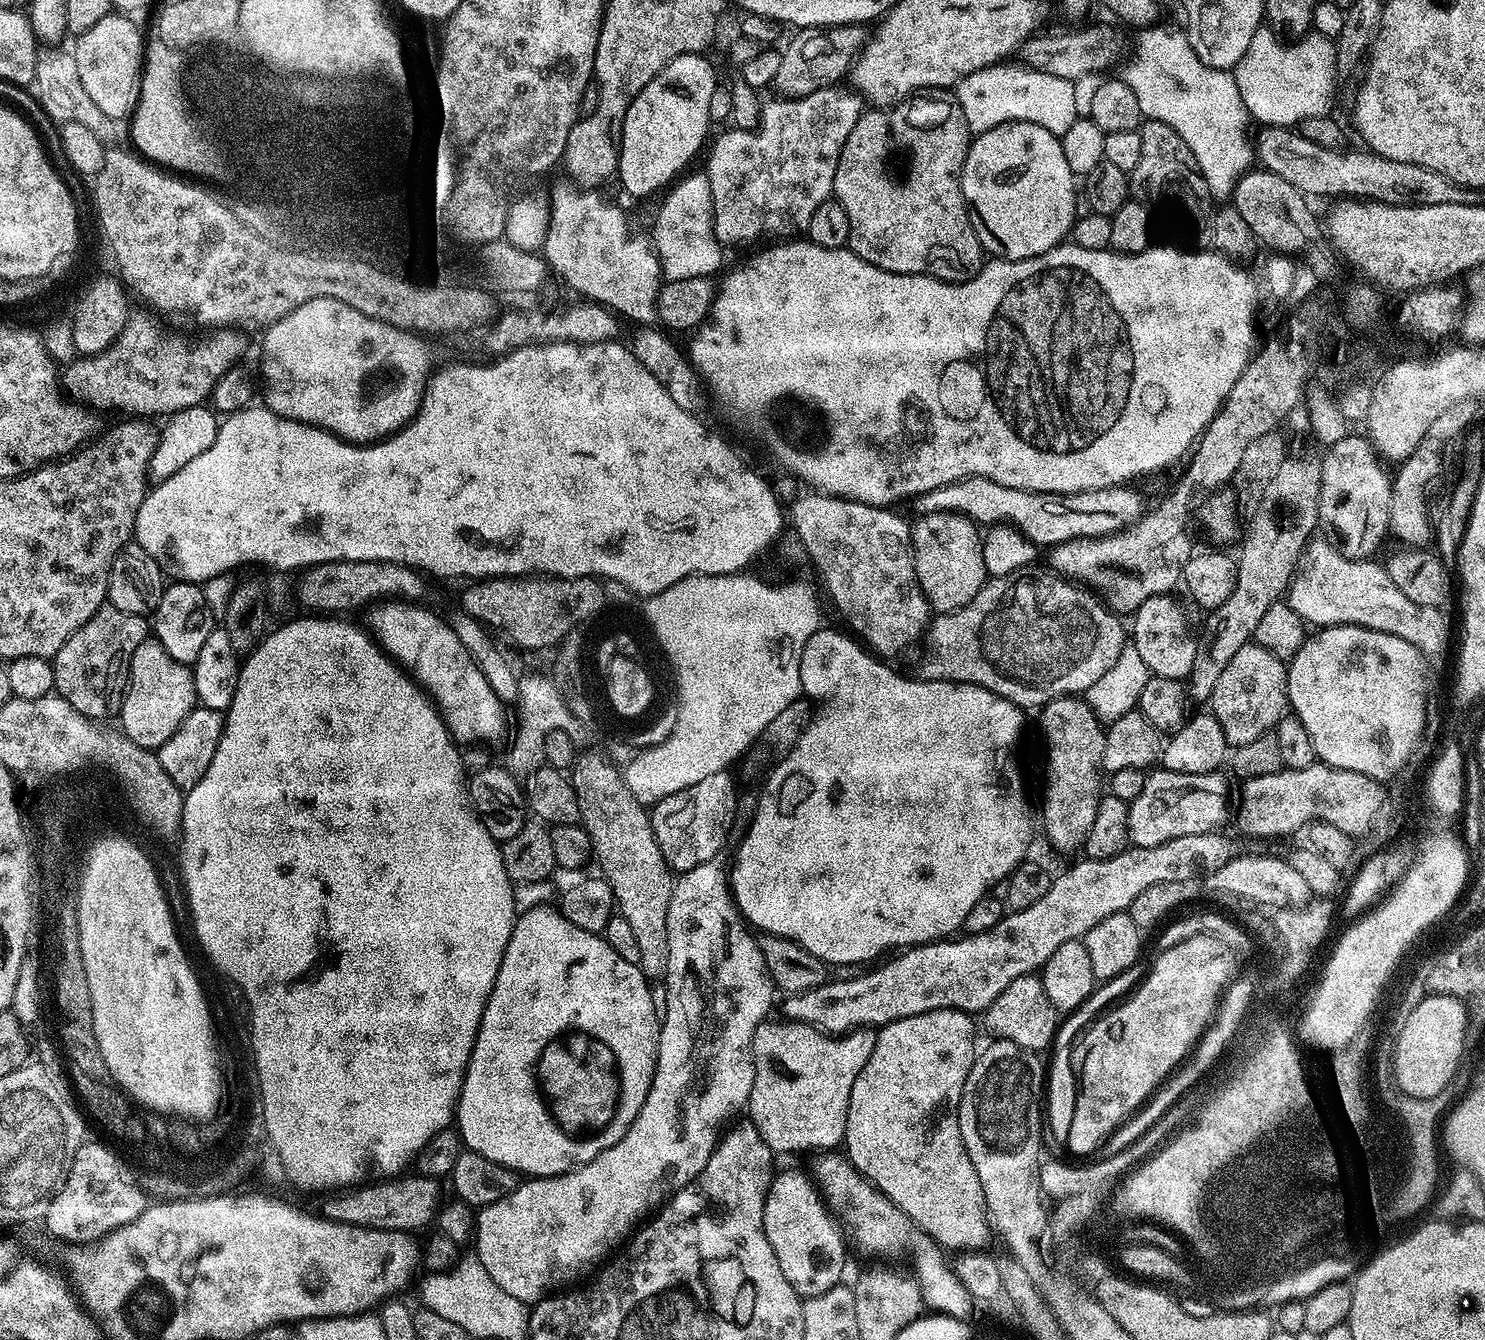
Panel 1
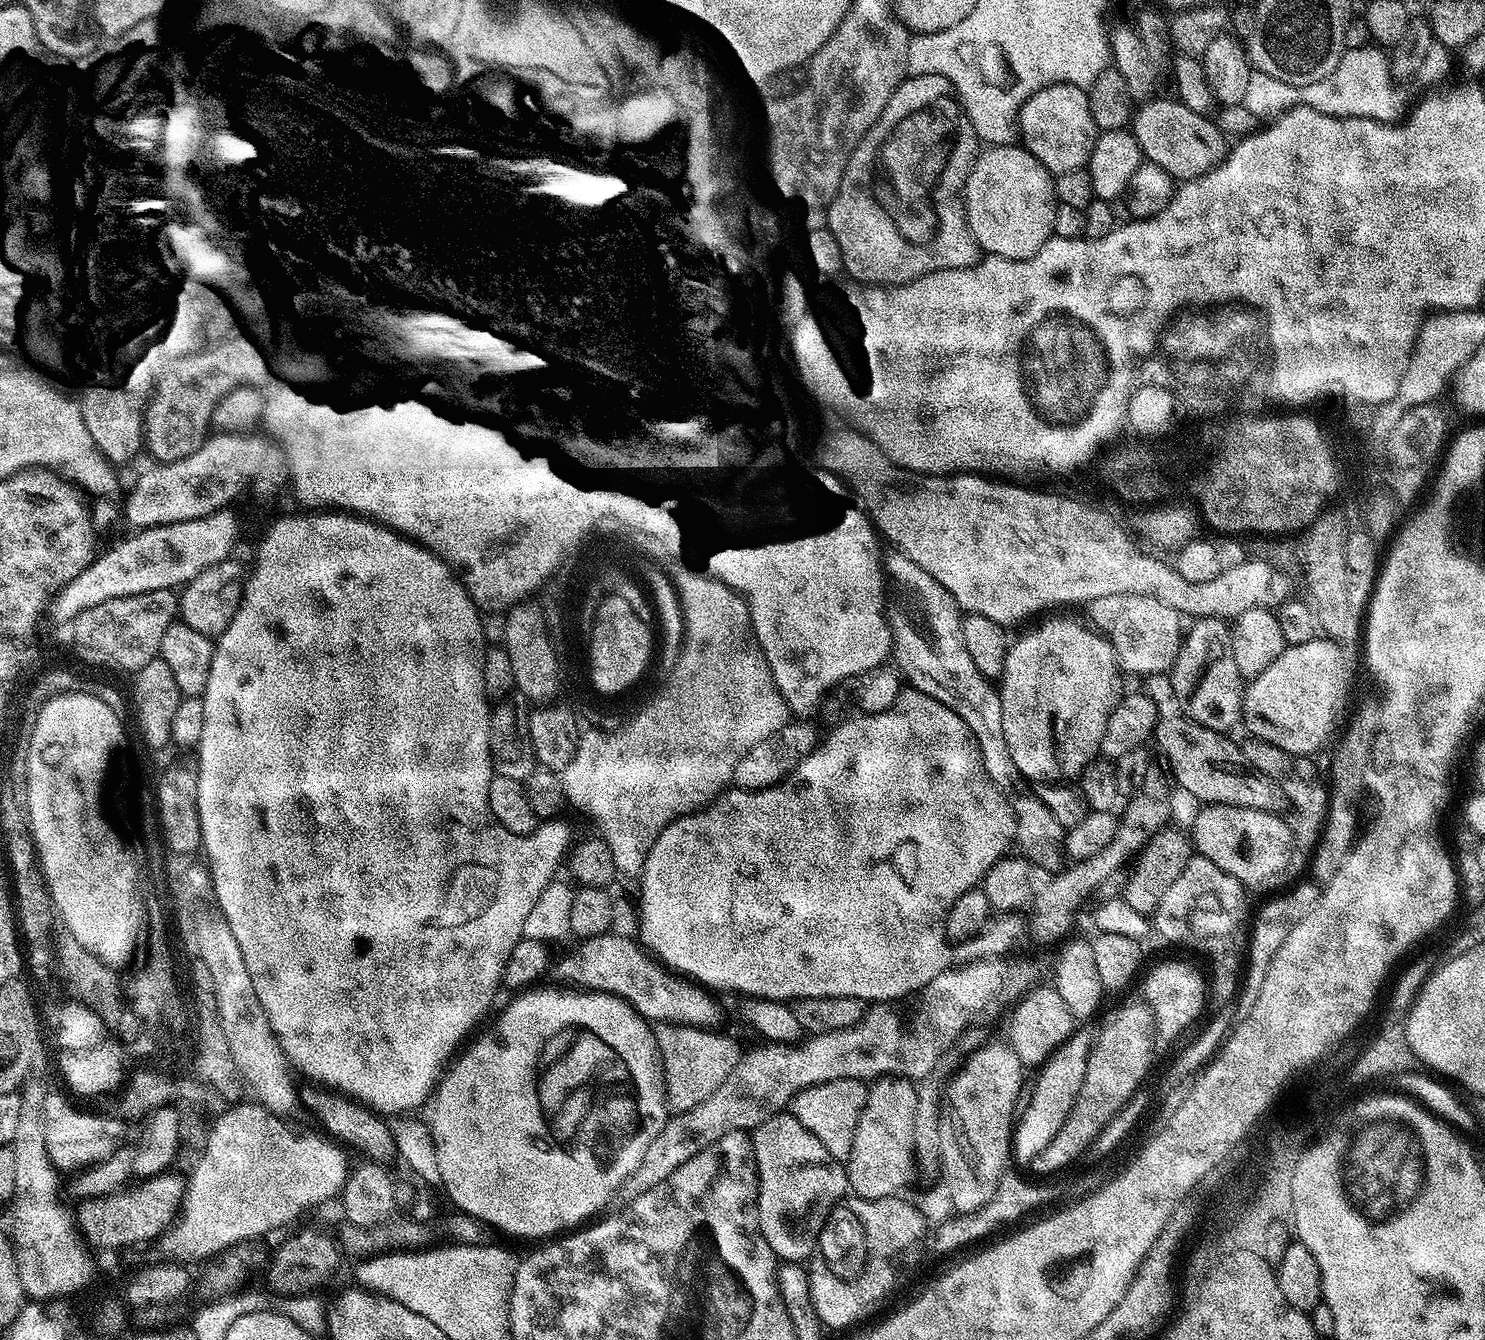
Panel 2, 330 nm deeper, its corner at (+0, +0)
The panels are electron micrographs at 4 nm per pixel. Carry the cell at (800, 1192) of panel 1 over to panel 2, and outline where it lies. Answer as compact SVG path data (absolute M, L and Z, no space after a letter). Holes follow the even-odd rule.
M788 1110L766 1118L766 1122L751 1129L750 1135L756 1159L756 1176L760 1180L756 1199L760 1232L781 1261L811 1261L818 1251L820 1231L849 1191L845 1165L835 1160L830 1150L826 1150L826 1146L822 1146L822 1142L818 1142L818 1138L814 1138L814 1134L810 1134L810 1130L806 1130L806 1126L802 1126L802 1122L798 1122L798 1118L794 1118Z

